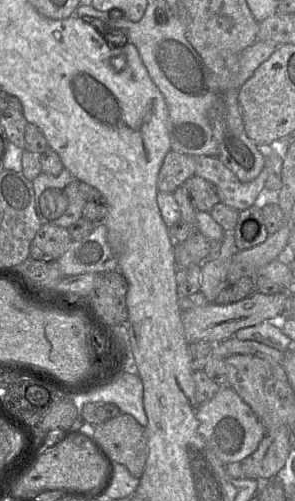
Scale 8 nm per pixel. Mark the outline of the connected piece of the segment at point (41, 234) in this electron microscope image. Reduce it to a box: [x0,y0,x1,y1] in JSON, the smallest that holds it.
[29,224,72,262]

